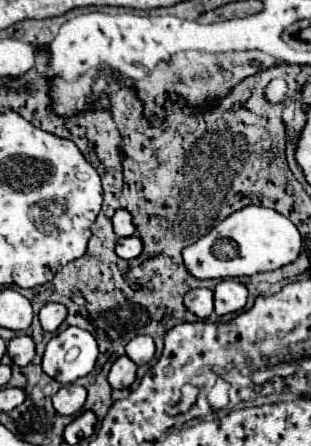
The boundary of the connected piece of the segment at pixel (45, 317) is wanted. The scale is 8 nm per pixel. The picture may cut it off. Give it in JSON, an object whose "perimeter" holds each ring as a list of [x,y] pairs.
{"perimeter":[[[46,303],[40,309],[40,323],[44,331],[54,333],[64,319],[66,319],[66,307],[62,303]]]}

